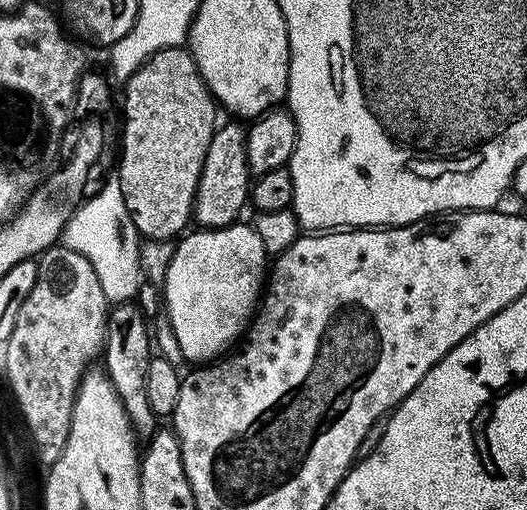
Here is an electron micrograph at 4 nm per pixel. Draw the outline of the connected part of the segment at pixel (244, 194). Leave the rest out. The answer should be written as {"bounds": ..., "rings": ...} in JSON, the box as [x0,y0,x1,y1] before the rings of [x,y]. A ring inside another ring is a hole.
{"bounds":[193,119,251,229],"rings":[[[229,119],[226,125],[225,122],[218,124],[213,133],[193,204],[193,221],[202,229],[222,229],[234,224],[240,218],[237,216],[244,211],[245,205],[247,209],[250,204],[251,174],[247,163],[246,134],[246,126],[237,119]]]}

